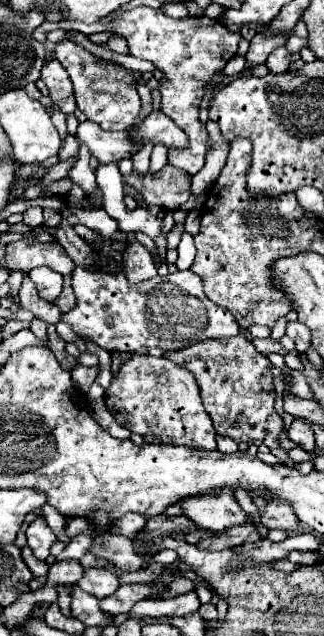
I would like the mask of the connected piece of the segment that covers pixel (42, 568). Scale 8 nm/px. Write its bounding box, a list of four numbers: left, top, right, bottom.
[21,547,49,577]

